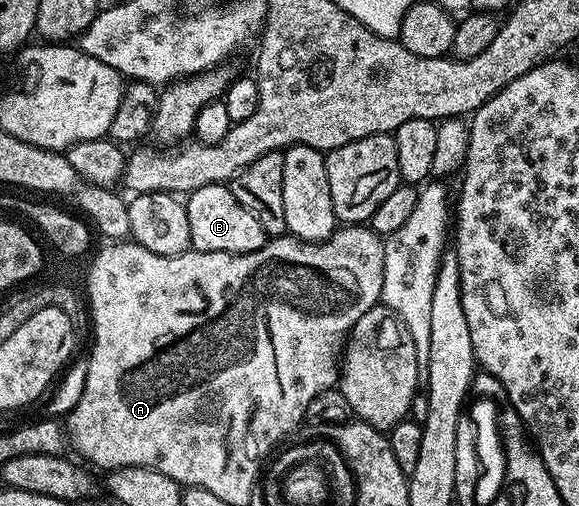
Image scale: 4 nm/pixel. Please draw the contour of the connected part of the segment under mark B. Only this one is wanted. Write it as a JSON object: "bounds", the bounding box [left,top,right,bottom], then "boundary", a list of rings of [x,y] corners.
{"bounds":[185,182,269,254],"boundary":[[[218,182],[202,186],[192,190],[186,195],[185,205],[189,216],[189,236],[191,237],[191,249],[201,252],[229,252],[230,254],[244,254],[261,248],[269,240],[265,228],[237,200],[237,196],[231,190],[230,185]]]}

